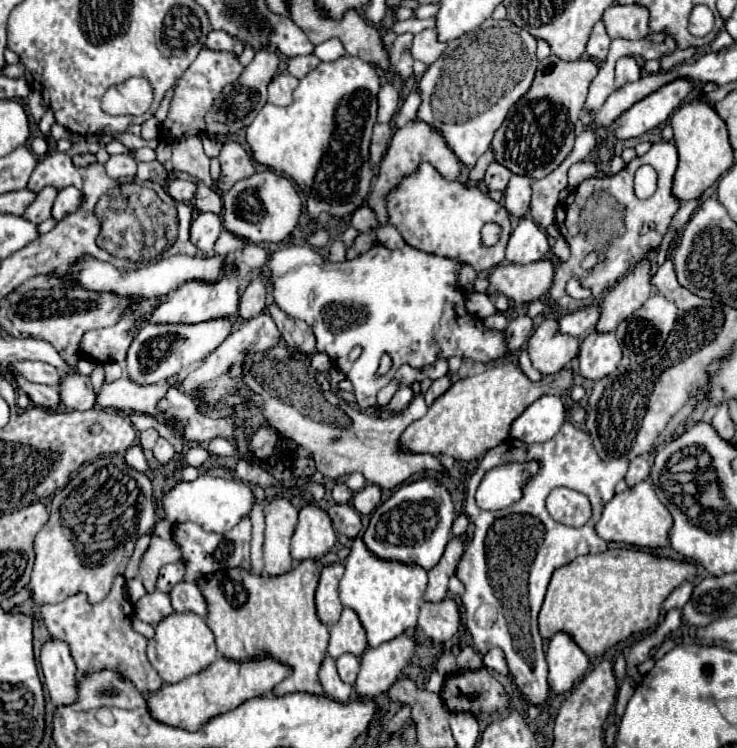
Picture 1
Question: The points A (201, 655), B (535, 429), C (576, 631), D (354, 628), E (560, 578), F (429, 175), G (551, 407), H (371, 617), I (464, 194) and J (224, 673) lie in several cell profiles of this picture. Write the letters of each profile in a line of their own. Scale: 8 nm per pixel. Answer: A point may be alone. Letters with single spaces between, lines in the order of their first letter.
A
B G
C E
D
F I
H
J

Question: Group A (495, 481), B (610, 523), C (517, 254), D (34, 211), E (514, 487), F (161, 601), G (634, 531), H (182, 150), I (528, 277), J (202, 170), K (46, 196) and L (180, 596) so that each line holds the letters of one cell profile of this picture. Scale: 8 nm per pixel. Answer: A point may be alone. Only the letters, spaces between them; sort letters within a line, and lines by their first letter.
A E
B G
C
D K
F
H J
I
L

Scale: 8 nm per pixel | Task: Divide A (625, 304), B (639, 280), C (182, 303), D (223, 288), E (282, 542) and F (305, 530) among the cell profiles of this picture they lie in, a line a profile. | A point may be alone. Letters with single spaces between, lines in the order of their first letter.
A B
C D
E
F

